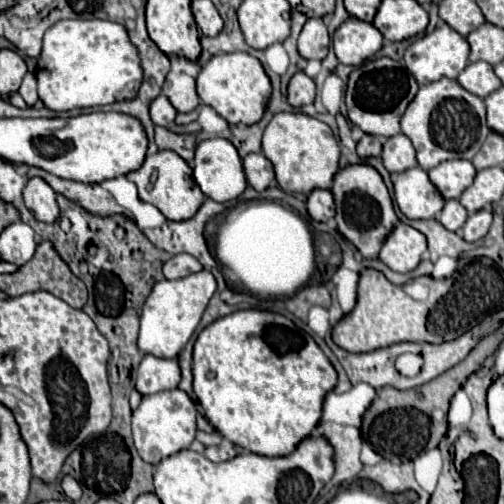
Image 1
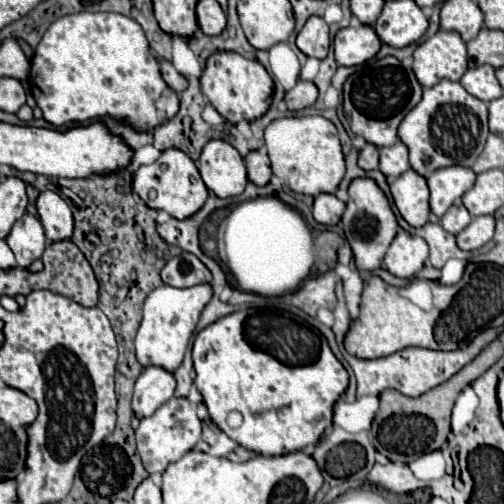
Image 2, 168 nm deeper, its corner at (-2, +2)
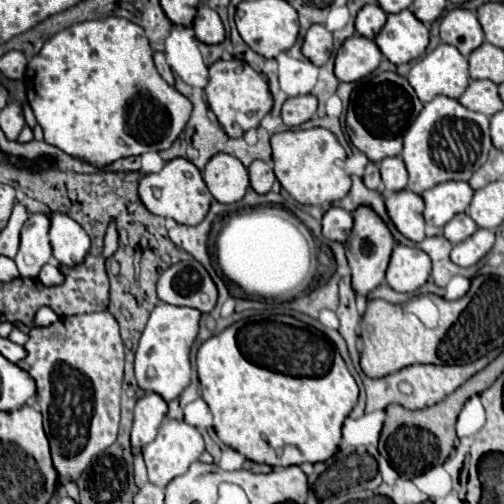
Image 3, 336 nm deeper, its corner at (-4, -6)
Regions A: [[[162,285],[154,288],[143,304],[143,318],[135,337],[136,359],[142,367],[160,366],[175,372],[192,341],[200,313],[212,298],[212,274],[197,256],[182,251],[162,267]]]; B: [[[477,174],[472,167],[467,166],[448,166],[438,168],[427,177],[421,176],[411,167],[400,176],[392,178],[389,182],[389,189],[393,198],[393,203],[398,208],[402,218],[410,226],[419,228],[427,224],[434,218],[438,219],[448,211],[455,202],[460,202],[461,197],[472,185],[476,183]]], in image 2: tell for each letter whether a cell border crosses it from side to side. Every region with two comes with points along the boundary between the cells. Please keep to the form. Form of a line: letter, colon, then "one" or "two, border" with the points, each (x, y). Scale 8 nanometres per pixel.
A: two, border (162, 283), (168, 283), (176, 287), (188, 287), (202, 282), (210, 283)
B: two, border (427, 177), (429, 208), (433, 215)

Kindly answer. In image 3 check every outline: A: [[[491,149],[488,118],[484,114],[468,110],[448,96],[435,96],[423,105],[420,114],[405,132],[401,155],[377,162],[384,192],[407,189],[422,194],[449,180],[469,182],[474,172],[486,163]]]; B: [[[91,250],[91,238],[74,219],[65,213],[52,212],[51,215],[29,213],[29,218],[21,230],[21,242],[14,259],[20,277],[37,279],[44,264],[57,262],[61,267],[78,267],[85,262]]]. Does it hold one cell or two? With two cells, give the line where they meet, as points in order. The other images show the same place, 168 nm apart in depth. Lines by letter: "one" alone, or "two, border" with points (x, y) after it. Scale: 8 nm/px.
A: two, border (401, 155), (400, 157), (405, 165), (407, 174), (407, 188)
B: two, border (51, 215), (48, 238), (53, 259)

